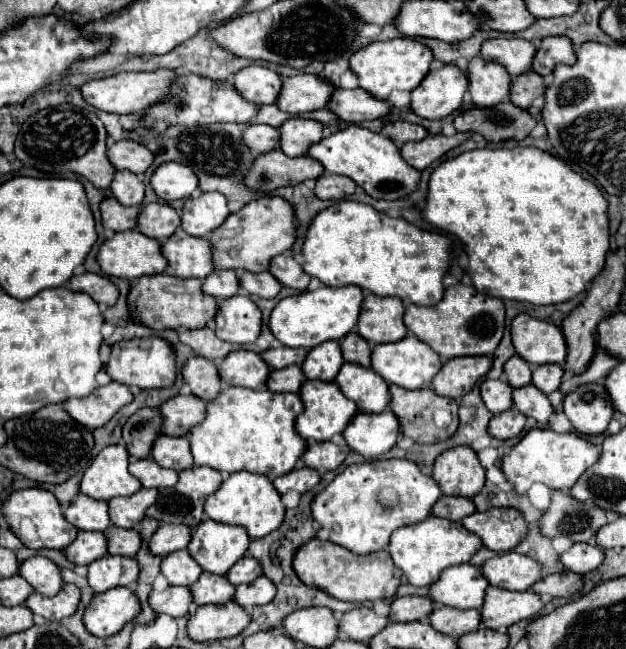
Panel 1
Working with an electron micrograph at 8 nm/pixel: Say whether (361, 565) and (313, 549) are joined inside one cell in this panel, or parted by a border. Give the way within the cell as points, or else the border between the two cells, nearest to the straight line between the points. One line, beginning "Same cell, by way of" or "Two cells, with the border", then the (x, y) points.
Same cell, by way of (338, 553)

